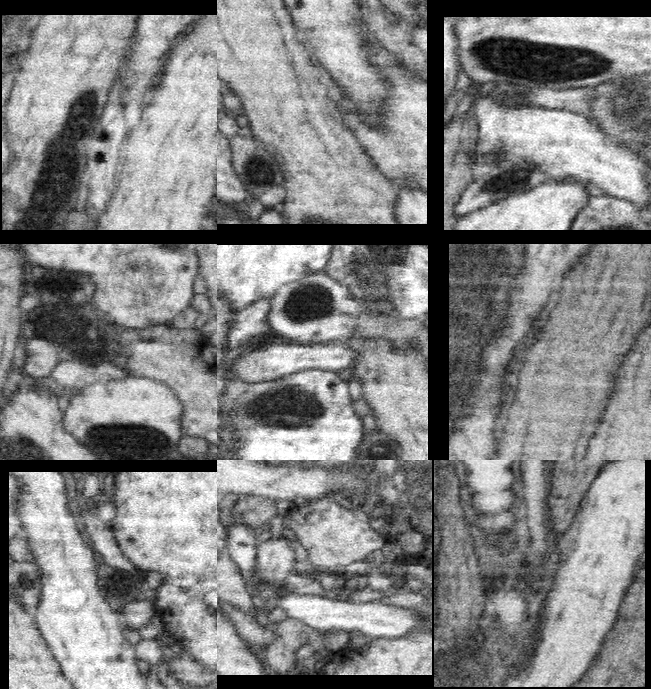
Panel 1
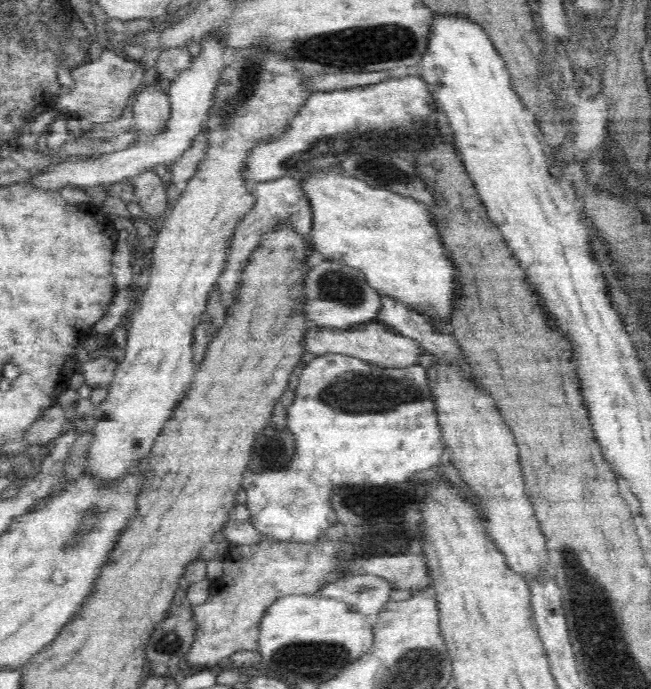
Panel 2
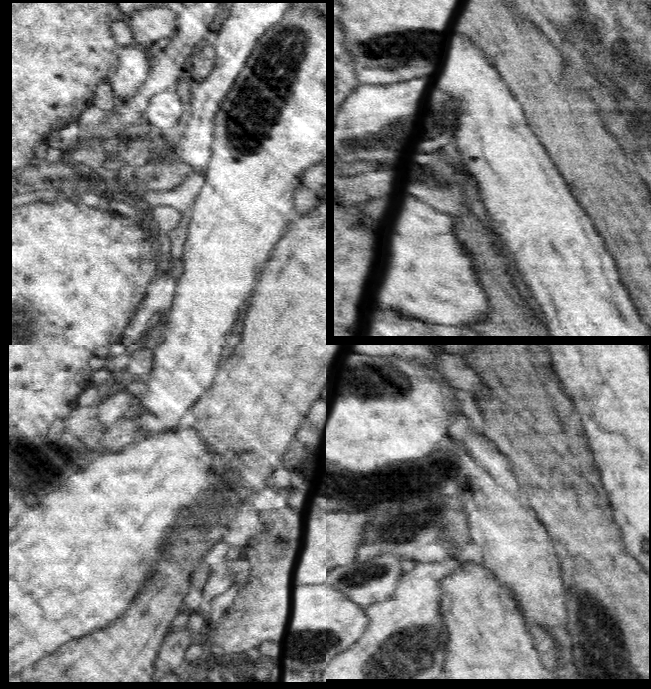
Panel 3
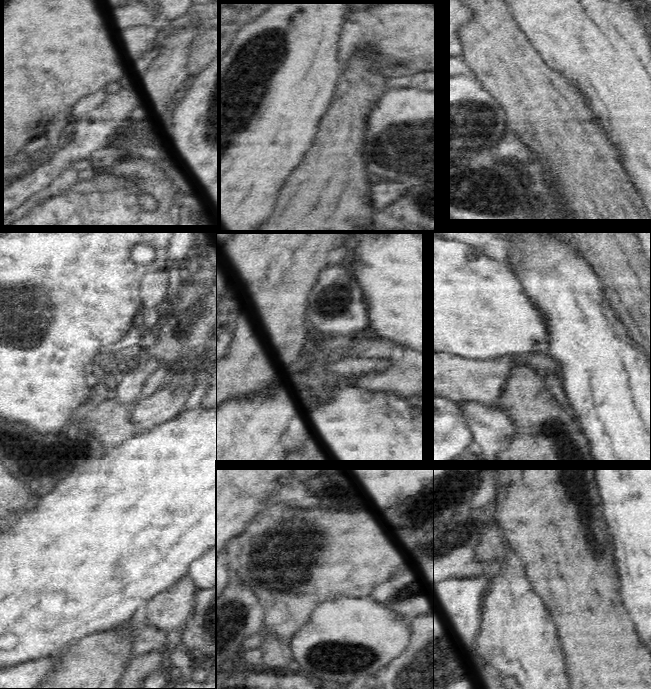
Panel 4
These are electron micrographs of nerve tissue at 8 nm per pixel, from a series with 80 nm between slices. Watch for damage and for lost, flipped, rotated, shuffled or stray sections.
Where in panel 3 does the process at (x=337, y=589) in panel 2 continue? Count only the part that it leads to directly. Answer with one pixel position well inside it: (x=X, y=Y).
(x=365, y=583)

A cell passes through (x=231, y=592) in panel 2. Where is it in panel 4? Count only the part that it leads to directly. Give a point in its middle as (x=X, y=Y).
(x=291, y=558)

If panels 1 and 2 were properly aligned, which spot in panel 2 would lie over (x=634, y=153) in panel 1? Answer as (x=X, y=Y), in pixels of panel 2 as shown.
(x=242, y=137)

